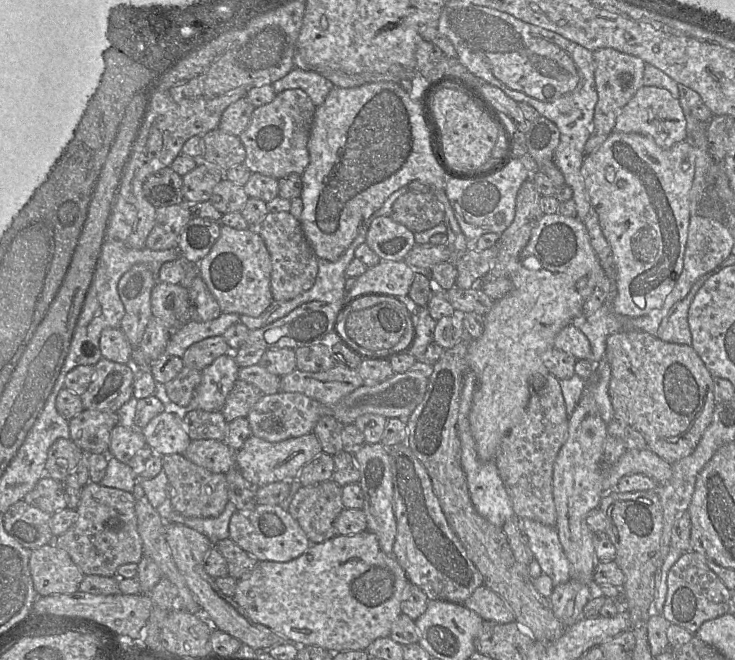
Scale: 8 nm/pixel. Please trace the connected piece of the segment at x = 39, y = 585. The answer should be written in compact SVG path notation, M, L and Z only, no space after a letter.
M54 542L31 551L30 571L39 597L79 591L86 575Z

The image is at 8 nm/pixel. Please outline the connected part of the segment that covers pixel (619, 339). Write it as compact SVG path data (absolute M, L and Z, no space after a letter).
M623 330L606 341L614 419L640 432L647 448L669 464L690 455L713 419L714 380L691 345L665 342L640 330Z

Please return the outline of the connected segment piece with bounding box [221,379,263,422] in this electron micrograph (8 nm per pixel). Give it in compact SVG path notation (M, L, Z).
M237 379L221 410L225 420L231 422L237 418L247 417L262 396L258 387Z

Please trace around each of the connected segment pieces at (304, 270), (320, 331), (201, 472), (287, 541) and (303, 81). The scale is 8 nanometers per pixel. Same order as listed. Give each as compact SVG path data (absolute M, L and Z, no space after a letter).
M289 211L269 212L256 224L249 225L260 235L271 258L271 293L275 301L289 301L313 287L318 274L318 260L302 225Z
M347 277L345 284L346 296L341 302L325 303L311 301L304 303L291 311L286 316L272 322L271 324L254 330L249 330L248 335L242 345L251 345L261 349L297 349L300 347L318 344L330 343L336 341L337 332L335 330L336 320L339 318L339 312L347 301L352 297L348 292L354 287L356 278Z
M183 454L162 456L162 469L169 481L169 499L173 509L185 517L214 518L229 502L226 474L217 474L189 461Z
M257 505L251 511L236 511L230 519L229 538L258 561L287 562L311 544L299 523L279 505Z
M293 68L285 77L271 85L276 94L284 90L300 89L311 99L315 107L321 106L334 85L318 73Z

